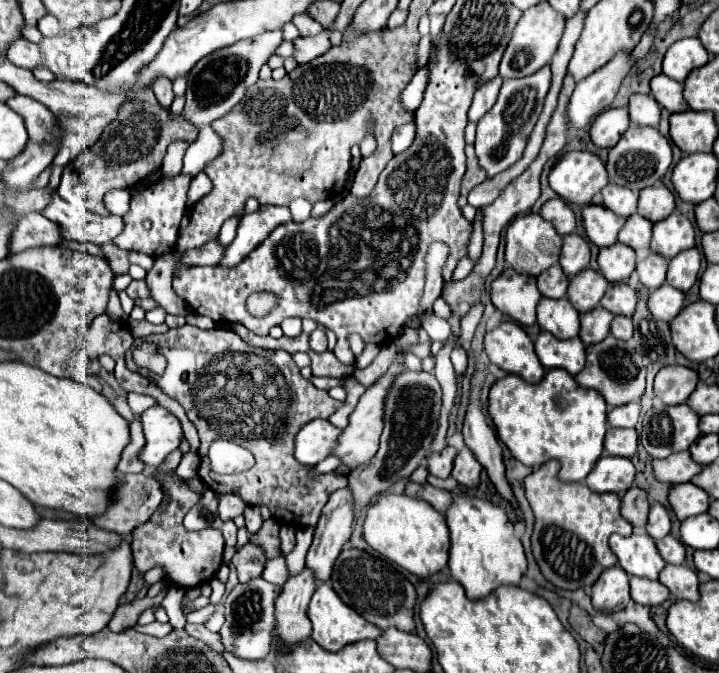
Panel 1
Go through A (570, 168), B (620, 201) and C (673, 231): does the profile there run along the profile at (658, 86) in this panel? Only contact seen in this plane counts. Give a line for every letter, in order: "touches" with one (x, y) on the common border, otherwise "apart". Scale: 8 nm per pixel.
A: apart
B: apart
C: apart

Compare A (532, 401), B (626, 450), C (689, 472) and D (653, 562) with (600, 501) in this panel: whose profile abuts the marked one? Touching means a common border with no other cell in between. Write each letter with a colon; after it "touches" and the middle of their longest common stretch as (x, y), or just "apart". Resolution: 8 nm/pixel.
A: touches (559, 471)
B: apart
C: apart
D: touches (609, 544)

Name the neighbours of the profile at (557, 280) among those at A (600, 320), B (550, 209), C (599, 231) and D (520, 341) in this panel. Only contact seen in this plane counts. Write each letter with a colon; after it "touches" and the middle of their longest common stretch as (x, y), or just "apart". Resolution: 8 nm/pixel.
A: apart
B: apart
C: apart
D: apart

